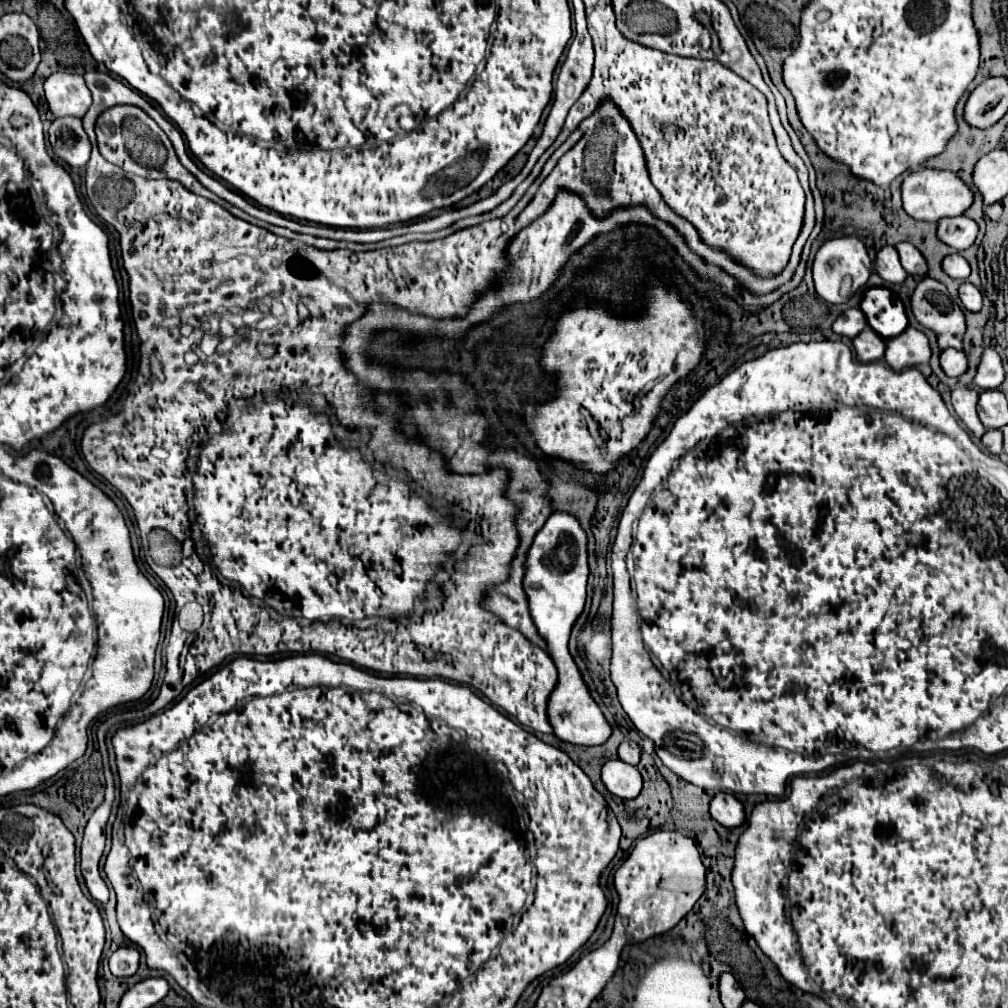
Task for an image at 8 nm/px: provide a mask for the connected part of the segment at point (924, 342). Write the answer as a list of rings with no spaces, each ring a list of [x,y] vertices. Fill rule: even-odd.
[[[908,327],[902,335],[886,341],[884,359],[892,369],[906,369],[912,365],[928,363],[930,355],[932,349],[928,337],[914,327]]]

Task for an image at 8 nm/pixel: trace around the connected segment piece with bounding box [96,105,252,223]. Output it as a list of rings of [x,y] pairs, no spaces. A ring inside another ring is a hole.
[[[114,105],[110,109],[106,109],[98,121],[96,121],[96,135],[98,135],[98,147],[100,147],[100,155],[108,161],[108,163],[114,163],[118,165],[120,169],[124,169],[126,173],[134,173],[134,175],[140,175],[140,177],[146,177],[146,179],[174,179],[174,181],[180,181],[186,189],[190,189],[192,193],[196,195],[202,195],[206,199],[212,199],[214,203],[226,207],[232,215],[244,219],[244,221],[250,221],[252,223],[252,217],[246,215],[244,211],[240,211],[238,207],[230,205],[228,201],[216,197],[214,193],[210,193],[208,189],[204,189],[200,185],[200,181],[178,161],[176,153],[174,153],[174,147],[170,143],[170,139],[162,133],[162,129],[140,109],[140,107],[134,107],[134,105]]]

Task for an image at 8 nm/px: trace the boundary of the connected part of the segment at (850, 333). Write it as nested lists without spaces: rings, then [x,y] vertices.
[[[848,309],[848,311],[844,311],[844,313],[834,321],[832,329],[834,329],[834,333],[852,339],[852,337],[856,337],[860,331],[864,331],[866,325],[868,325],[868,323],[866,323],[866,317],[864,317],[864,313],[862,313],[860,309]]]

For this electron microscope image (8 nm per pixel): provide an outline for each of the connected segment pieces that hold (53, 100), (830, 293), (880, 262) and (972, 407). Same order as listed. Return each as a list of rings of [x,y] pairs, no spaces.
[[[54,73],[44,81],[48,109],[54,117],[82,117],[92,105],[92,95],[80,75]]]
[[[856,237],[832,239],[818,249],[816,259],[814,259],[812,273],[814,273],[816,293],[828,303],[836,303],[836,305],[846,303],[860,287],[866,285],[870,271],[872,271],[872,263],[870,263],[866,247],[860,239],[856,239]]]
[[[886,245],[886,247],[882,247],[882,249],[878,251],[874,267],[876,267],[878,275],[880,275],[884,281],[888,281],[888,283],[898,283],[898,285],[900,285],[900,283],[904,283],[904,279],[906,279],[906,275],[908,275],[908,273],[904,271],[904,267],[900,265],[896,247],[892,247],[892,245]]]
[[[956,387],[952,391],[952,405],[956,415],[964,421],[964,425],[974,433],[974,437],[982,437],[986,433],[984,425],[980,423],[976,415],[976,403],[978,403],[978,391],[970,387]]]

